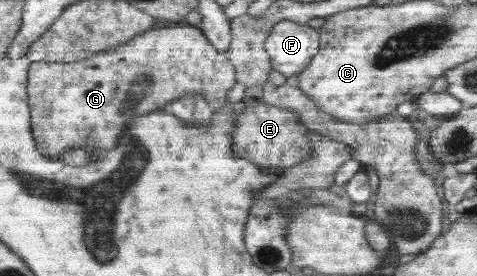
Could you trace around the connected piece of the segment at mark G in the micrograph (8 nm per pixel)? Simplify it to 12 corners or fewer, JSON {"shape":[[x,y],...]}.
{"shape":[[163,24],[84,61],[31,62],[35,149],[110,151],[182,95],[236,83],[200,28]]}

